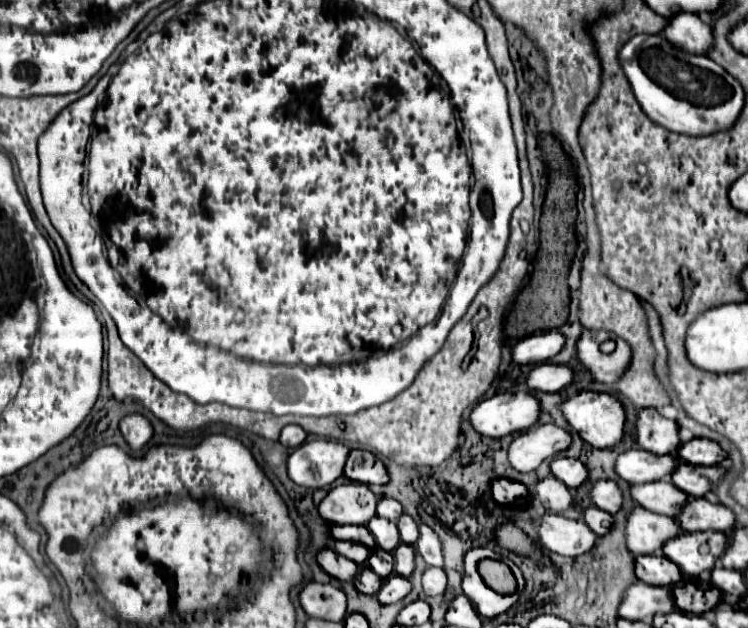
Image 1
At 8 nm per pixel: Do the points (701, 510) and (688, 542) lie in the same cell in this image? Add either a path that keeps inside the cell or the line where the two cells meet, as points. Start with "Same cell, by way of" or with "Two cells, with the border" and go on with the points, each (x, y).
Two cells, with the border (682, 532), (699, 532), (711, 530), (727, 534)

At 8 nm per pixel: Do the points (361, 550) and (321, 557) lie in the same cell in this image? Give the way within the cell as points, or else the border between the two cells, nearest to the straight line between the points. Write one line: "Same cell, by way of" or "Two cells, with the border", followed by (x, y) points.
Two cells, with the border (332, 545), (339, 555), (350, 559), (360, 566)

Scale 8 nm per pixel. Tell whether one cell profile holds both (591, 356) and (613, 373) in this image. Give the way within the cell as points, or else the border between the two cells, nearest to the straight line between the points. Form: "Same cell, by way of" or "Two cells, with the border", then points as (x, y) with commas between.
Same cell, by way of (604, 363)

